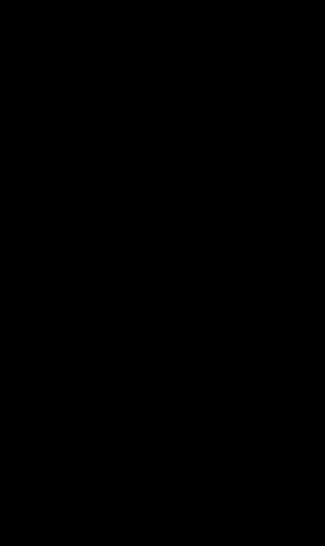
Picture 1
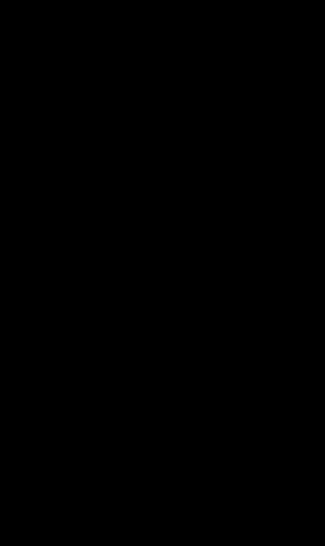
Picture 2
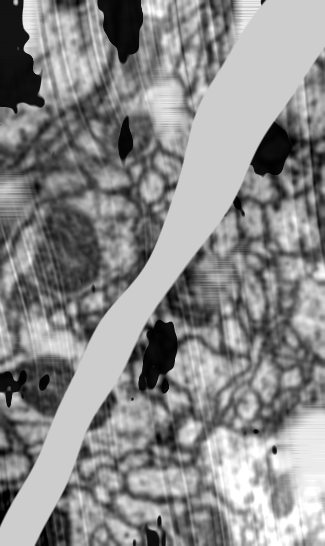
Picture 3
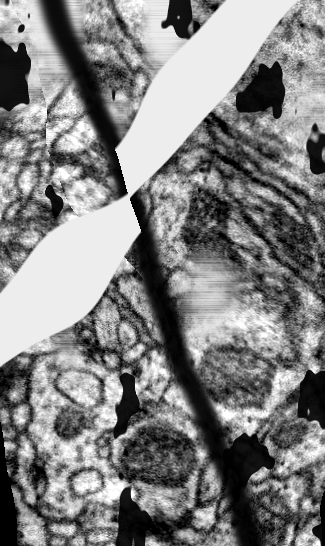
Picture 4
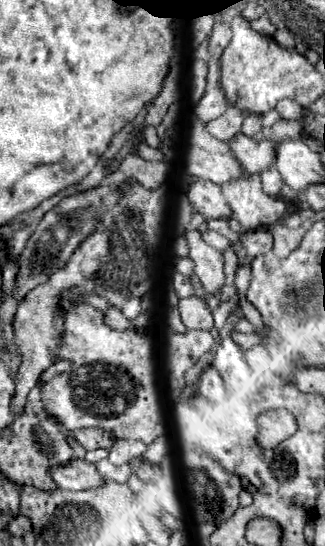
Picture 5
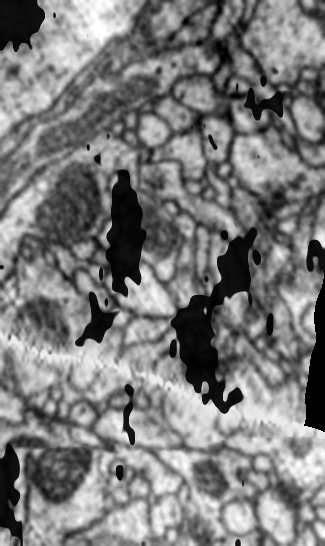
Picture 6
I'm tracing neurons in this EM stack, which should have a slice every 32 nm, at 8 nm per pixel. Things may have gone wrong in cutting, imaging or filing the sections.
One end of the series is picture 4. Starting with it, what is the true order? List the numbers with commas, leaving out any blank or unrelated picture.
4, 5, 3, 6

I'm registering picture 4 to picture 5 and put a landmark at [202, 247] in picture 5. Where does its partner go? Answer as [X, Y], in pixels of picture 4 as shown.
[90, 182]

